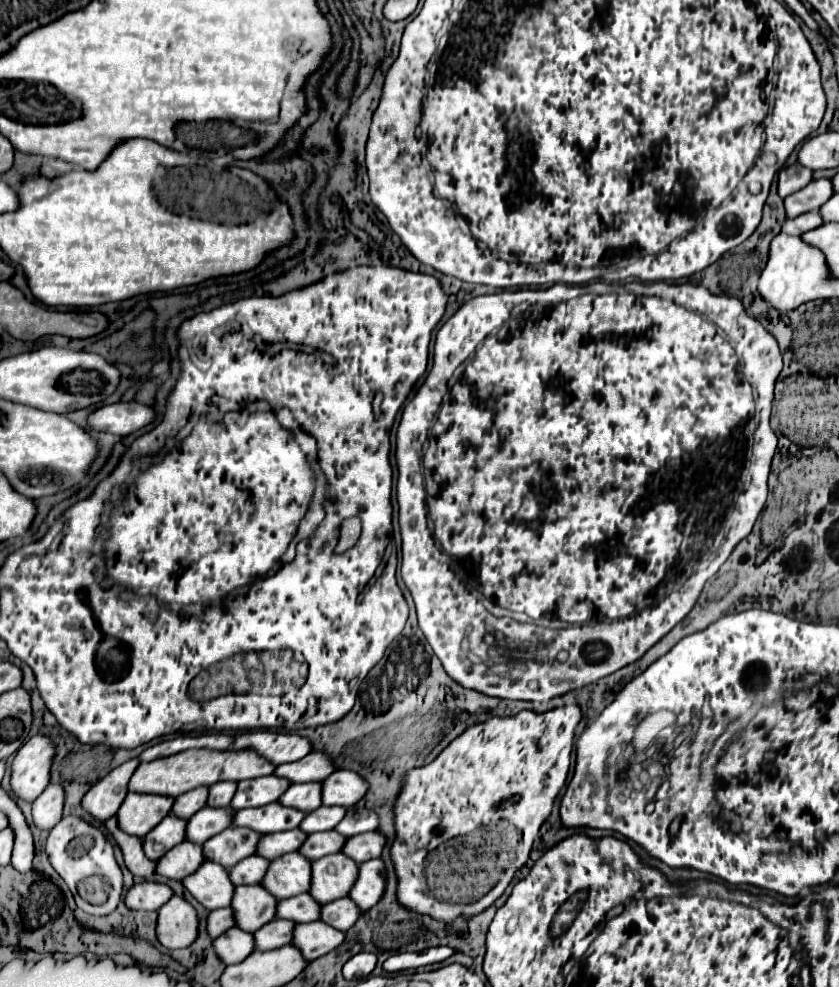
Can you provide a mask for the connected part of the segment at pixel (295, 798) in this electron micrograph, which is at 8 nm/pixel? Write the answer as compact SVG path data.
M308 782L308 784L290 784L290 788L280 796L278 800L282 806L296 808L300 812L312 812L316 810L320 800L320 782Z

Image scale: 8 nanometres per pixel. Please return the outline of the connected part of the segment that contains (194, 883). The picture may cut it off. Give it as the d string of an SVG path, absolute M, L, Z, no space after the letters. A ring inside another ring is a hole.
M204 862L200 868L182 880L184 888L208 910L226 908L232 900L234 886L228 878L228 870L216 862Z

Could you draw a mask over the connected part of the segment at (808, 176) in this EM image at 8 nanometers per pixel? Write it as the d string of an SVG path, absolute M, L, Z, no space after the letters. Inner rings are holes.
M800 164L782 168L782 170L778 172L778 194L780 194L780 198L786 198L786 196L790 196L792 192L798 192L798 190L804 188L810 180L812 180L812 170L804 168L804 166L800 166Z

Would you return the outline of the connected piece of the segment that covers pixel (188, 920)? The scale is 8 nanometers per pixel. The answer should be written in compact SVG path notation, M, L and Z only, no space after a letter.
M172 896L160 910L156 922L156 938L168 948L186 948L198 934L196 910L178 896Z

